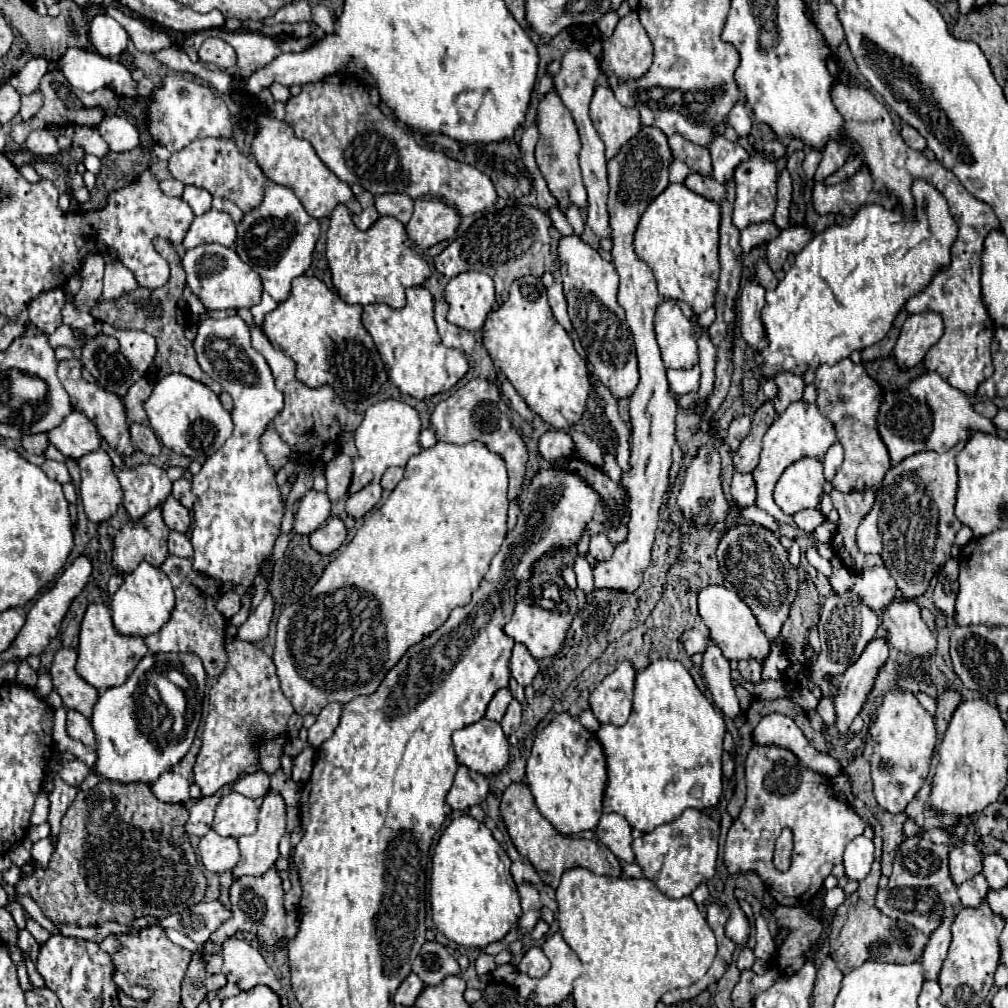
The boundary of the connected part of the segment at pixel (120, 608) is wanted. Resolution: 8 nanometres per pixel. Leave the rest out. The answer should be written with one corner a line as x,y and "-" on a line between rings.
141,563
133,573
125,575
123,585
113,595
113,601
111,601
113,625
121,635
147,637
161,631
161,627
171,619
173,607
175,607
175,593
169,577
161,569
149,563

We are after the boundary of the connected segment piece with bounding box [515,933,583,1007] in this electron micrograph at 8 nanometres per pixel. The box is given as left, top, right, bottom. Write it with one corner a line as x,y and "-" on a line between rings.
561,933
545,939
543,953
551,961
551,969
541,979
519,975
515,981
517,991
541,1007
553,1007
565,1001
573,991
573,981
583,975
583,965
571,947
563,941

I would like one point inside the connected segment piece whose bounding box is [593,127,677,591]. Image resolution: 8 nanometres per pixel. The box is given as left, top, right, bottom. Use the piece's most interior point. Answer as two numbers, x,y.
638,174

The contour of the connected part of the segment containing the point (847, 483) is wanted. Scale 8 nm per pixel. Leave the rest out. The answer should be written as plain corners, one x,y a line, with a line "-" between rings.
843,359
835,365
821,365
815,371
815,385
819,389
817,405
823,415
835,425
841,435
841,445
845,449
845,461
833,477
833,487
839,491
853,491
861,487
877,487
891,467
889,453
879,439
875,427
877,407
881,403
881,387
867,375
863,365
855,365
851,359

